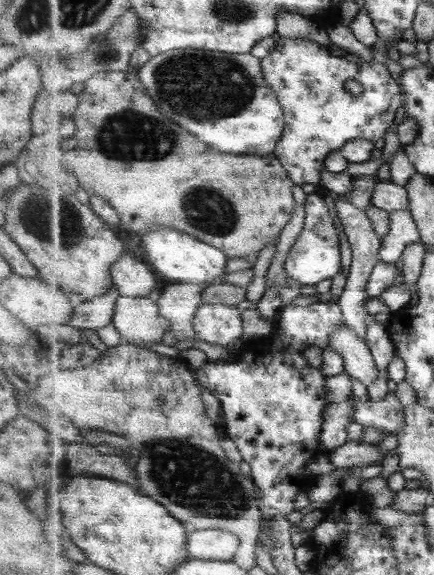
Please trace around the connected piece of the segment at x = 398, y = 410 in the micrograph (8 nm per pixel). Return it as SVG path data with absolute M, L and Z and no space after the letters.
M390 390L386 398L383 401L376 402L368 400L367 402L359 402L354 400L352 396L352 402L355 404L355 410L353 410L353 415L355 416L355 421L358 421L364 426L373 426L374 428L382 430L387 430L391 434L398 434L401 428L404 428L406 424L406 412L404 412L404 406L400 404L400 400L396 398L396 394Z

